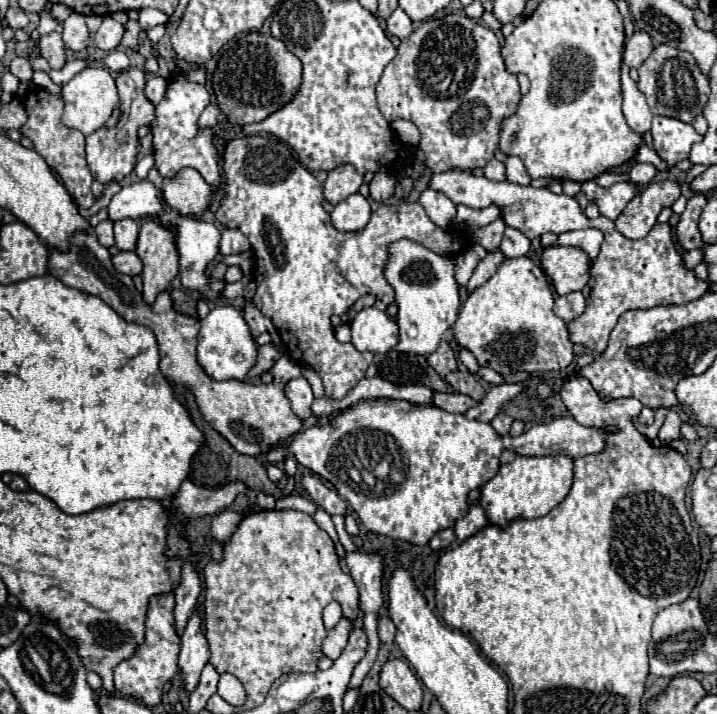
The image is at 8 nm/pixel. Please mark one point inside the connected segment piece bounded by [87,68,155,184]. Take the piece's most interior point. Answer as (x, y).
(112, 154)

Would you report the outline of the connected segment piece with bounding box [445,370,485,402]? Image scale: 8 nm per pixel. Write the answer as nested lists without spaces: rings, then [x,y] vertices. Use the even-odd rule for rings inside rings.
[[[457,370],[457,372],[451,372],[447,378],[445,378],[457,392],[461,394],[467,394],[471,396],[473,400],[481,402],[481,398],[485,396],[485,388],[481,386],[481,382],[467,370]]]

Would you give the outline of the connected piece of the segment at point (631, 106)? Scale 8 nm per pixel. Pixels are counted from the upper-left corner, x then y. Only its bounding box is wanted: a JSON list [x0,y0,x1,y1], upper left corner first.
[621,64,653,134]

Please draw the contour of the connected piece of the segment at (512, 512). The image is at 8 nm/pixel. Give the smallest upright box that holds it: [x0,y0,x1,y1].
[479,456,573,526]

